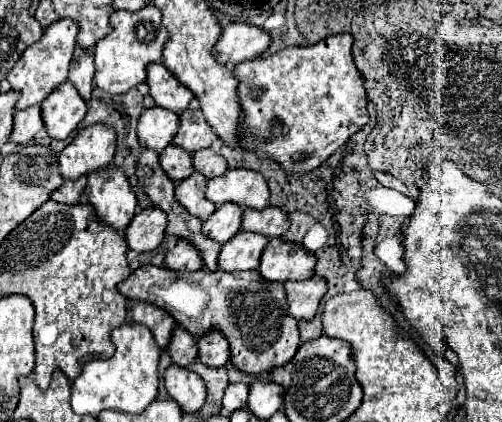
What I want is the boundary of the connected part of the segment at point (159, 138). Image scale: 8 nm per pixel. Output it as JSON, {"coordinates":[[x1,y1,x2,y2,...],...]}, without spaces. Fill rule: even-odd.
{"coordinates":[[159,106,143,110,137,122,139,144,155,150,157,154,161,154,171,144,177,130,179,130,179,116]]}

